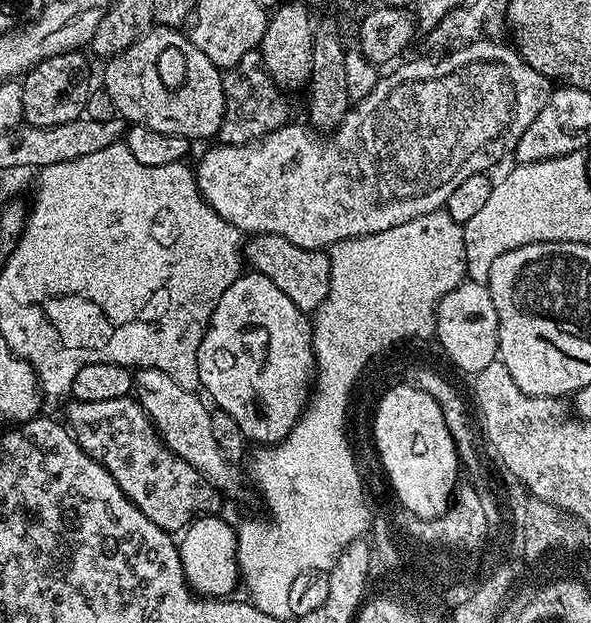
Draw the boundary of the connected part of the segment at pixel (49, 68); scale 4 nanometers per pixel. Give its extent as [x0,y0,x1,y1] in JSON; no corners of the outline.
[23,52,91,126]

